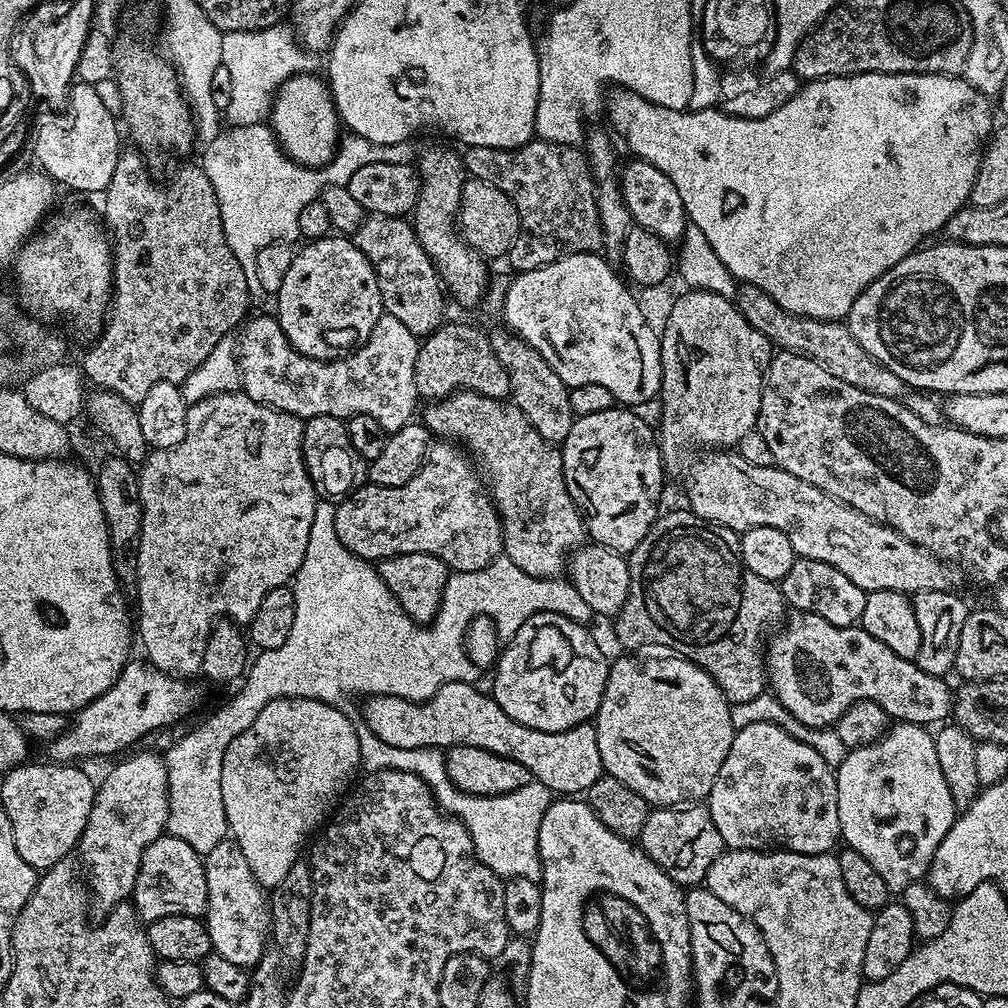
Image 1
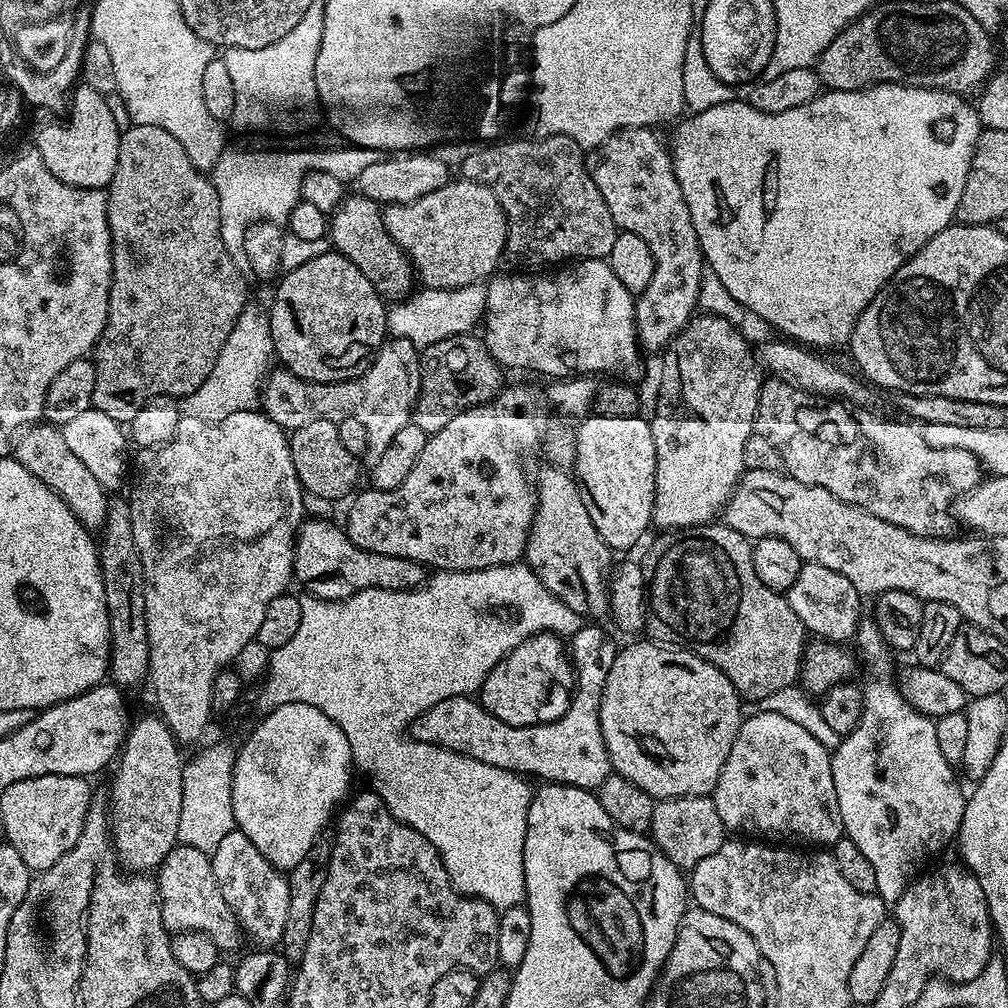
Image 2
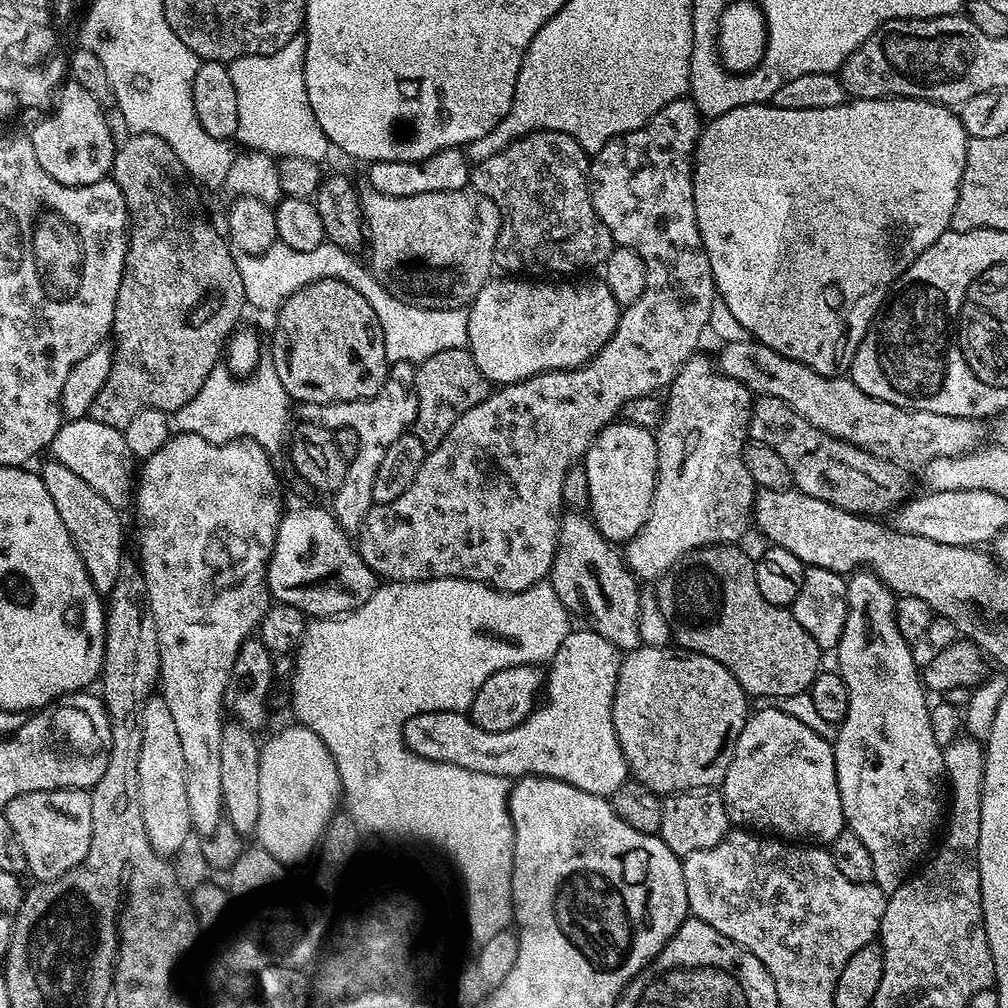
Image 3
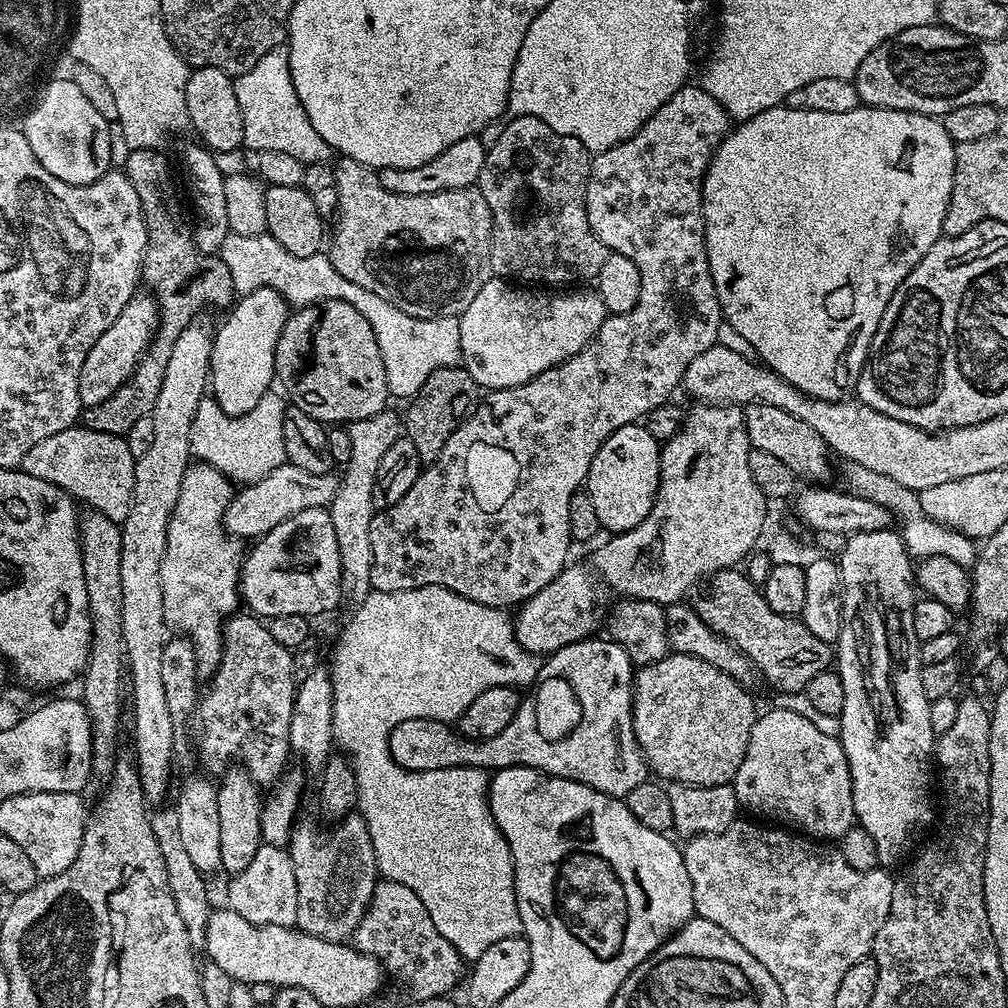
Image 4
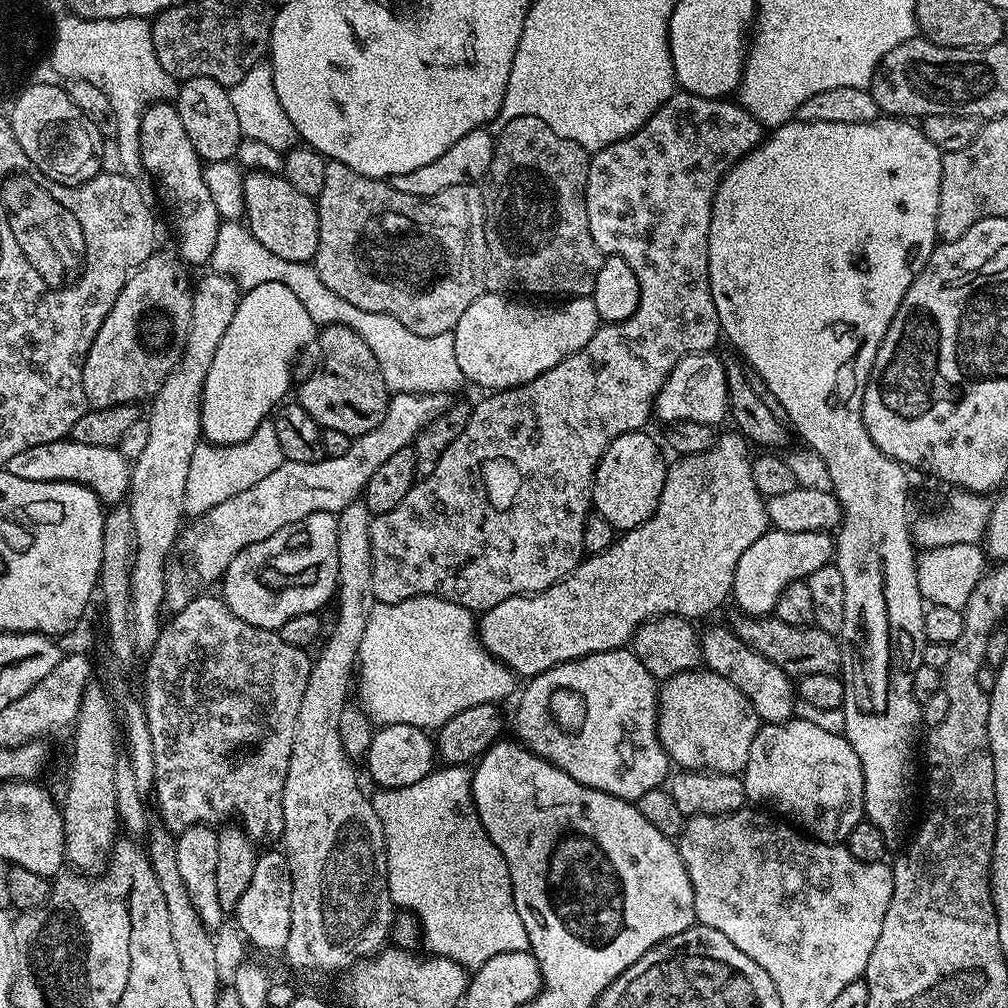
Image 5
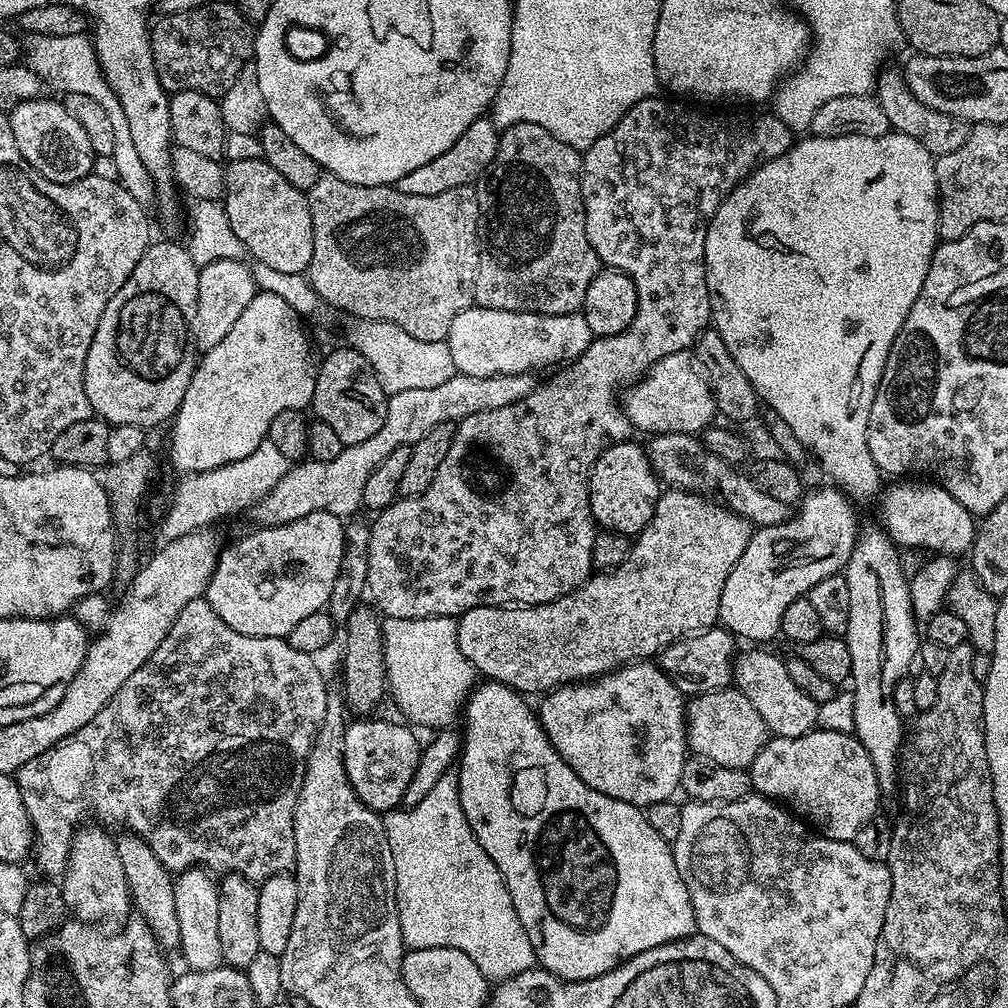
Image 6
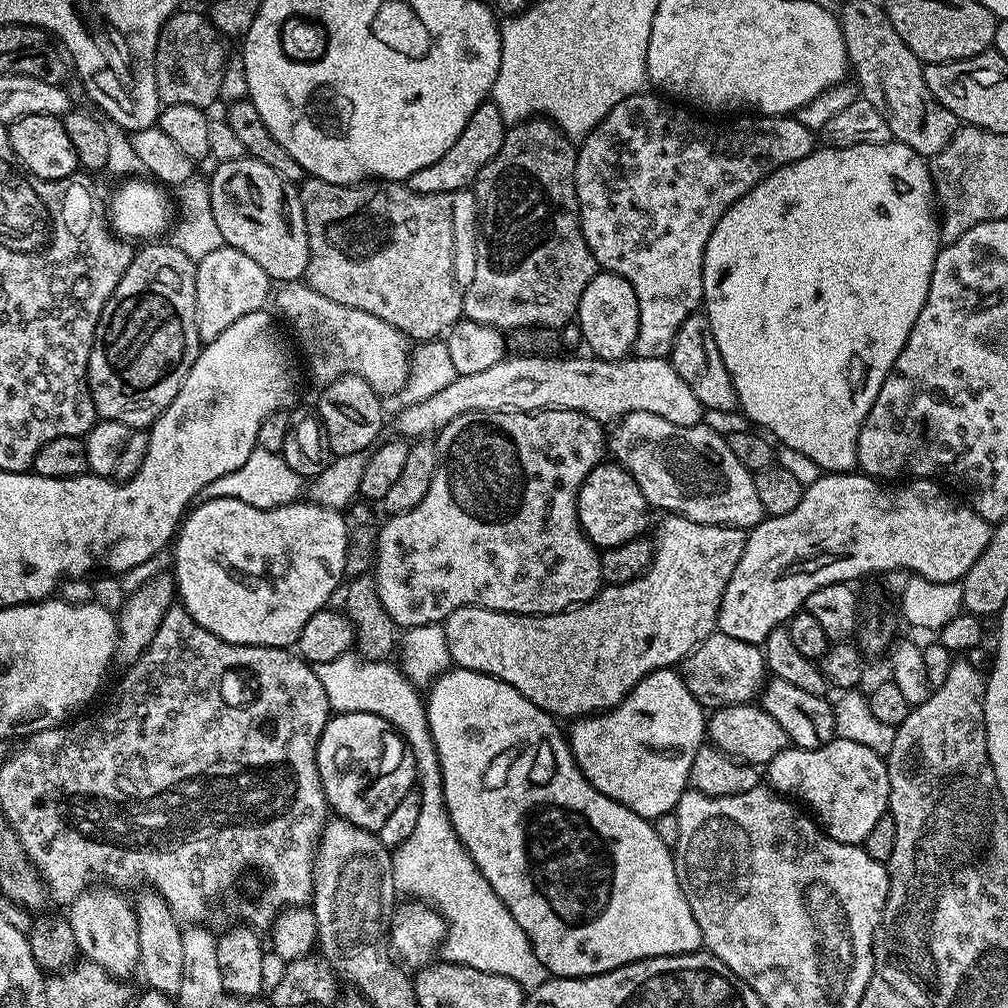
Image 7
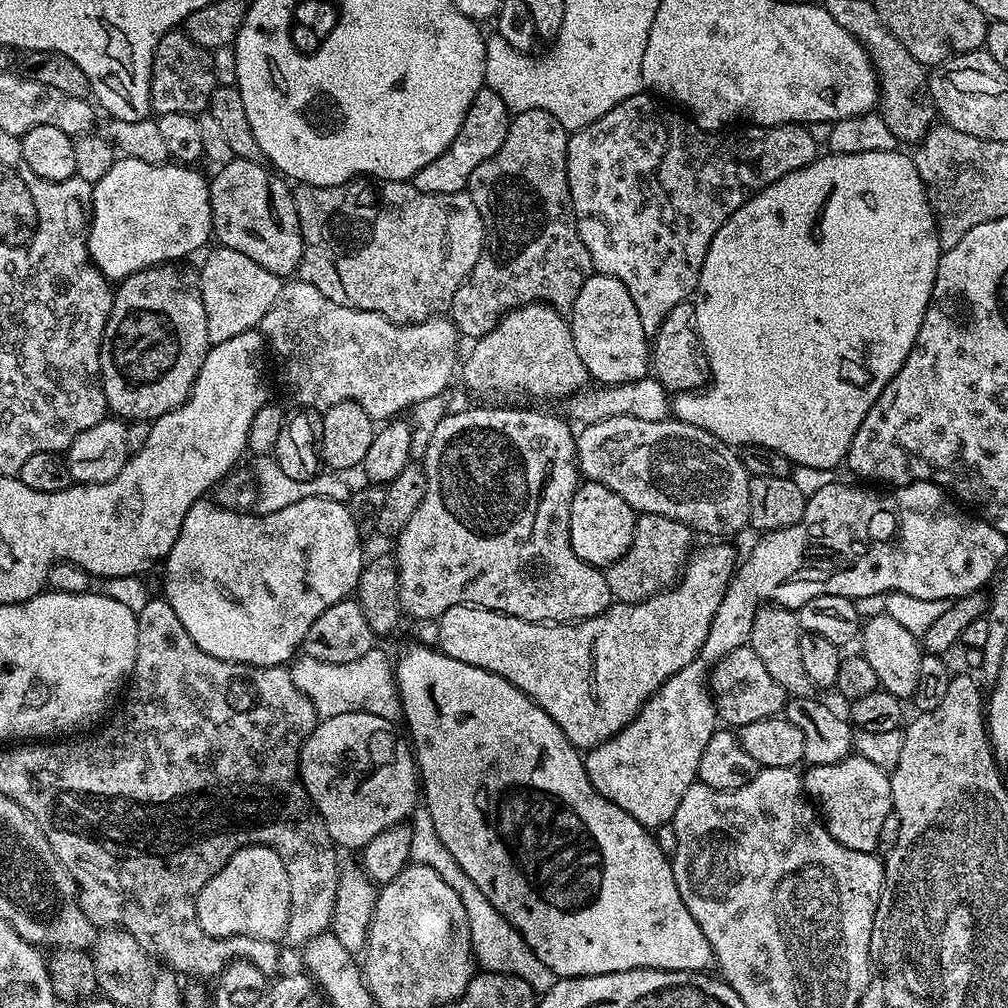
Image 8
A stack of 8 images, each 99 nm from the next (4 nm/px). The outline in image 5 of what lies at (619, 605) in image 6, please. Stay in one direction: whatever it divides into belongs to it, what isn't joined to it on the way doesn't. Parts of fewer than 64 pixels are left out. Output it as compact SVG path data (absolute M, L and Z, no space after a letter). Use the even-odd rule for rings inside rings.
M729 430L728 433L717 435L715 442L707 448L705 452L699 452L693 456L682 456L667 465L664 474L664 485L662 494L658 498L656 513L646 522L642 522L637 528L629 528L623 534L617 535L616 541L606 550L602 550L593 556L585 555L580 561L580 565L575 568L565 580L560 580L554 586L550 586L541 592L533 592L531 596L515 596L506 598L506 602L498 602L490 611L483 613L478 620L478 635L480 642L485 650L493 656L494 659L500 660L507 664L517 677L531 678L550 670L559 664L565 664L571 660L577 660L590 654L602 654L606 650L623 648L632 639L632 635L640 629L650 618L657 616L683 616L685 618L697 618L696 616L708 616L715 608L720 608L732 594L732 583L734 582L734 570L738 566L738 558L746 554L749 546L754 546L762 534L770 531L768 522L768 505L765 497L760 495L758 486L754 486L752 477L752 460L748 456L749 441L745 440L739 432Z

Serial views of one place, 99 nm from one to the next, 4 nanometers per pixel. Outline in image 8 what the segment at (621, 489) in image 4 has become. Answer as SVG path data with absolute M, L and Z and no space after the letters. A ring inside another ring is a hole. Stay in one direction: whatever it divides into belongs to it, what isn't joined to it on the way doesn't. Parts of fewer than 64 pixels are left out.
M584 480L574 494L574 502L570 506L570 546L574 546L574 552L587 564L593 564L601 570L607 569L609 564L613 564L630 546L634 538L634 526L638 513L635 508L631 508L622 498L597 480Z

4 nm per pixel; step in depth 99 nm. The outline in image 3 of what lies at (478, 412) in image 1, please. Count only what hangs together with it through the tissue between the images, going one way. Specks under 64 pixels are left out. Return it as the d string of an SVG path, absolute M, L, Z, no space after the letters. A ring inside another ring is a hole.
M583 512L563 513L560 536L556 539L556 557L552 563L550 583L569 613L585 616L587 627L602 634L621 653L641 647L640 594L641 585L633 576L623 555L615 552L610 541L596 529Z

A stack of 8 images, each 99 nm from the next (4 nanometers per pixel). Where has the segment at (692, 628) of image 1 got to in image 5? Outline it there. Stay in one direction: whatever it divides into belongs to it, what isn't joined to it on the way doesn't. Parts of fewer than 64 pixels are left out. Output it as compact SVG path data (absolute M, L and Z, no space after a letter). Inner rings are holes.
M775 615L745 616L739 617L740 621L734 624L734 631L746 646L758 650L774 666L781 668L785 674L793 678L799 678L815 672L839 673L842 668L842 653L840 641L837 637L823 632L815 626L803 628L802 626L790 626L786 622L776 619Z

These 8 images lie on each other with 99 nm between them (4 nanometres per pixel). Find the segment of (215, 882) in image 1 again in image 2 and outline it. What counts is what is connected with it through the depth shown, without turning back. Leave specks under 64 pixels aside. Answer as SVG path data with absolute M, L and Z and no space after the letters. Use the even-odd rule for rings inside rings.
M233 830L218 842L216 849L211 852L212 869L214 878L218 878L218 890L222 890L222 898L230 906L230 910L236 916L236 921L240 923L241 929L248 932L257 940L260 946L276 946L284 939L286 930L286 914L290 911L290 886L287 875L281 869L274 867L262 854L258 854L258 848L246 834L238 830Z

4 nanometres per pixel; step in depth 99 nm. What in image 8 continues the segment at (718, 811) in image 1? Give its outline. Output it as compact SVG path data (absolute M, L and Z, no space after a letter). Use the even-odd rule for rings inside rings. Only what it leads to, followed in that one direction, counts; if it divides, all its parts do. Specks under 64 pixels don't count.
M849 754L846 759L829 764L814 764L807 770L809 772L805 771L802 776L805 793L818 809L822 823L828 829L829 834L850 850L875 853L880 848L882 822L886 822L886 818L893 815L892 781L889 773L859 754Z

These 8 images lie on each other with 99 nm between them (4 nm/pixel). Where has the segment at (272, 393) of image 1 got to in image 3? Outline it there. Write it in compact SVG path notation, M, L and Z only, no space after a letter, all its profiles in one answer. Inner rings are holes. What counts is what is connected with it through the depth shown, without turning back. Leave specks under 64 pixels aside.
M392 364L388 381L368 400L330 402L329 404L299 405L299 419L305 424L317 424L323 428L349 428L358 434L358 454L348 465L342 486L331 497L330 511L342 530L349 534L359 533L366 514L371 510L374 498L374 477L378 475L378 465L398 437L411 429L416 420L418 398L416 397L416 368L407 364Z

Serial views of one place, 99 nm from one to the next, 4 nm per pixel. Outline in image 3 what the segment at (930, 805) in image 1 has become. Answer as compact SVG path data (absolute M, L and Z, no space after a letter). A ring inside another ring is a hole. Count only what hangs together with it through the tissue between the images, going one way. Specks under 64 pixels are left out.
M860 570L848 580L848 613L846 614L846 630L842 630L839 648L835 649L834 656L840 659L838 671L844 680L844 685L848 691L848 713L844 723L839 725L834 741L834 751L836 753L836 777L838 778L838 788L842 798L842 808L846 821L847 831L858 834L862 842L866 845L866 850L870 850L870 858L874 862L874 882L885 894L890 894L903 886L910 873L921 863L920 855L931 849L932 835L936 832L936 827L941 827L942 817L946 812L946 773L944 770L944 753L942 745L934 742L934 730L930 726L929 697L922 683L921 669L917 668L912 657L912 645L909 640L902 638L902 630L898 630L896 621L897 597L884 583L876 577L875 572Z

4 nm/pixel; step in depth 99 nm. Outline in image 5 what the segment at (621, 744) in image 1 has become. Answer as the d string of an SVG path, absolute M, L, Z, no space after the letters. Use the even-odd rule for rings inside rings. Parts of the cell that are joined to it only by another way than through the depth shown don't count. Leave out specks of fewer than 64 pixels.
M707 670L679 672L659 685L656 733L677 769L743 773L750 745L761 726L746 694L718 674Z

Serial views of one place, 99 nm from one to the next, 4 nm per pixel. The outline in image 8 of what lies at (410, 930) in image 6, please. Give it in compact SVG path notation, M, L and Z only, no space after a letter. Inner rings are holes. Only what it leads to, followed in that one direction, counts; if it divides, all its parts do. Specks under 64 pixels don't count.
M417 811L415 820L416 824L411 825L412 860L417 864L425 864L430 870L436 870L442 882L446 882L446 886L450 886L450 890L454 890L454 894L458 894L458 898L462 900L462 906L466 908L468 915L468 929L472 939L472 955L475 963L486 972L501 972L503 976L522 978L522 982L530 985L537 994L549 992L558 979L550 970L550 966L546 966L546 962L542 962L542 958L538 958L534 950L530 950L530 946L524 941L518 929L505 916L498 914L498 910L494 910L486 894L482 894L482 890L478 890L478 886L474 886L470 878L466 878L458 862L454 862L450 850L442 846L440 833L434 830L434 822L430 822L428 811Z

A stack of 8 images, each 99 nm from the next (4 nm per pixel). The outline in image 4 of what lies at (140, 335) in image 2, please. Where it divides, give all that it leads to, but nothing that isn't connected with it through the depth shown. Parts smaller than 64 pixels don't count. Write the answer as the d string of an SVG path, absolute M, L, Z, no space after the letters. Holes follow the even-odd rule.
M131 149L126 154L128 156L124 173L138 193L138 202L142 202L148 235L142 280L145 285L148 283L147 291L154 297L158 309L158 327L151 346L132 373L132 379L114 390L114 394L106 398L106 402L98 402L98 406L83 409L83 427L101 431L102 434L127 437L130 426L134 426L138 418L151 416L158 402L158 390L162 390L162 374L166 370L170 350L182 330L199 317L196 315L203 308L227 309L234 300L230 270L226 270L219 255L207 256L194 246L193 225L188 225L188 220L184 217L184 208L180 205L180 196L176 193L170 166L165 156L157 150Z

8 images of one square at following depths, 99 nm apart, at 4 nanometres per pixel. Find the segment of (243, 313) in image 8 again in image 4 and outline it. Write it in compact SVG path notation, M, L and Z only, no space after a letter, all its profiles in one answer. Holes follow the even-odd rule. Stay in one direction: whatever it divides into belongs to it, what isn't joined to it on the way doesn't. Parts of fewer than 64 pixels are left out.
M193 322L187 328L182 330L170 350L170 358L166 362L166 370L162 374L162 390L158 390L158 402L154 406L151 418L154 422L154 442L150 445L150 450L142 454L136 461L136 473L134 474L134 488L132 505L129 508L129 514L123 523L120 524L120 533L122 534L122 638L124 639L124 655L127 663L130 665L130 678L132 674L132 734L136 738L136 756L134 763L136 772L140 776L140 785L144 791L145 797L149 801L160 800L168 792L168 779L172 776L172 751L176 748L176 724L177 721L172 715L170 706L166 702L166 686L162 686L162 650L166 650L170 639L170 629L164 618L162 610L162 578L160 577L160 567L162 566L162 554L166 552L166 530L170 522L170 514L174 510L174 502L178 500L178 490L182 488L182 478L186 474L190 463L190 453L192 447L188 439L190 438L190 422L194 418L194 410L198 410L198 402L206 398L206 393L210 388L210 373L212 371L212 341L213 333L208 332L208 328L201 322Z

